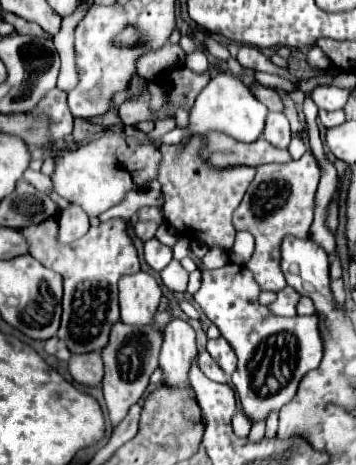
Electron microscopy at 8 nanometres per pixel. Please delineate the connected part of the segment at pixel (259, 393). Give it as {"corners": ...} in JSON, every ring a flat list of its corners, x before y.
{"corners":[[226,264,218,270,202,268,202,286,194,294,202,312,220,328,238,356,232,384,240,396,244,414,252,424,266,420,272,410,280,410,296,394,302,376,318,368,322,360,322,338,316,316,276,316,258,302,260,286,246,266]]}

